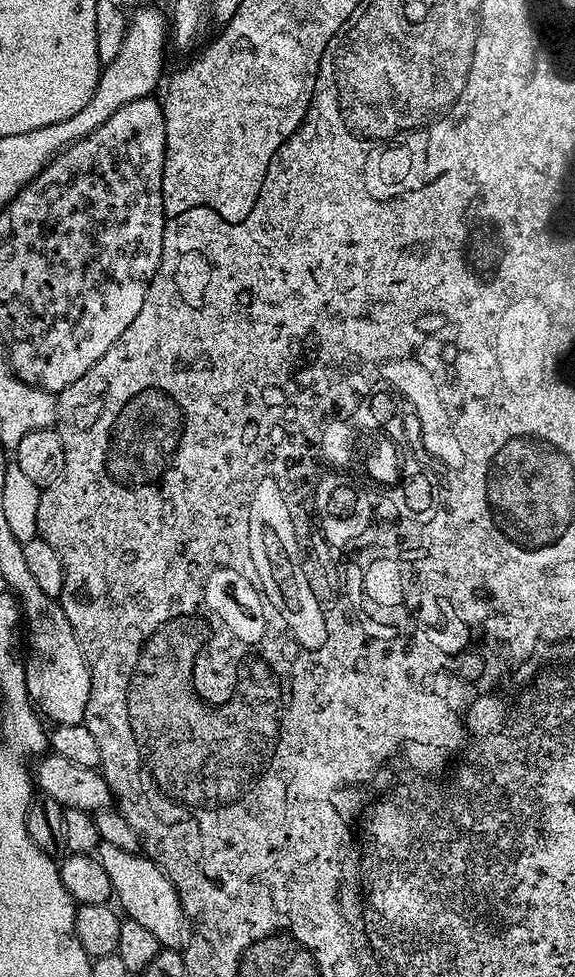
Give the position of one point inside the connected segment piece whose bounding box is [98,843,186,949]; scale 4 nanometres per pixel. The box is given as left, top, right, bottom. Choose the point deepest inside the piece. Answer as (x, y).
(148, 897)

